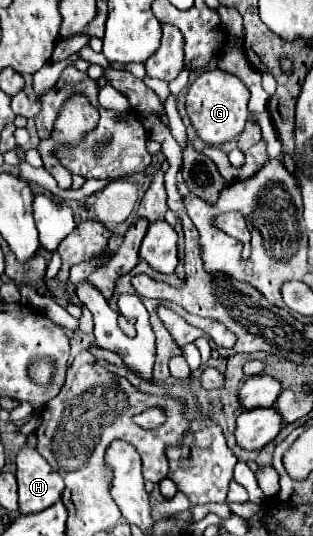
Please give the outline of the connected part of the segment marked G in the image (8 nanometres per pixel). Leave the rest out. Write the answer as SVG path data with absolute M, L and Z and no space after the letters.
M208 70L202 72L190 86L188 96L186 96L186 112L190 116L192 126L196 128L198 136L206 142L206 144L222 144L228 140L234 140L246 126L250 112L248 112L248 98L250 92L248 88L242 84L242 80L238 80L236 76L222 72L222 70Z

